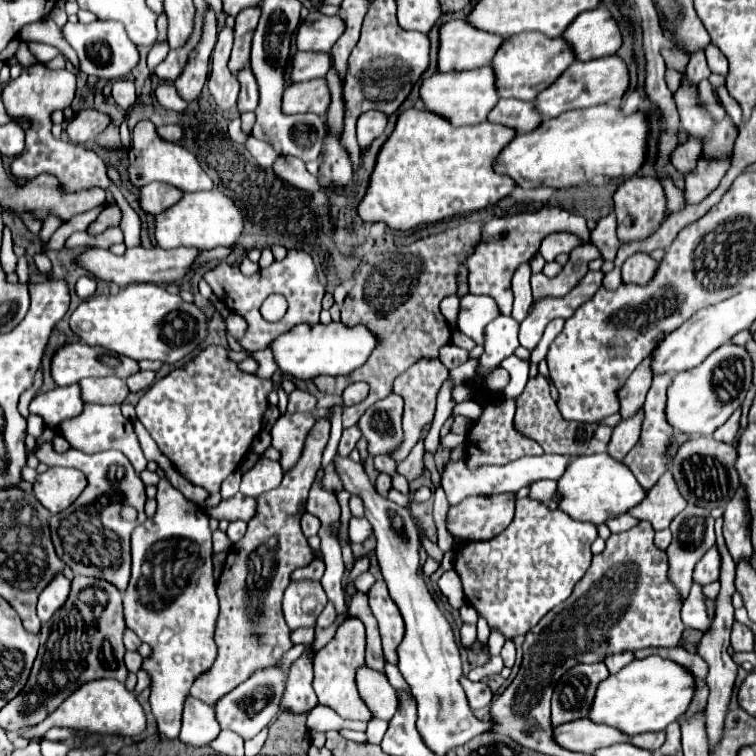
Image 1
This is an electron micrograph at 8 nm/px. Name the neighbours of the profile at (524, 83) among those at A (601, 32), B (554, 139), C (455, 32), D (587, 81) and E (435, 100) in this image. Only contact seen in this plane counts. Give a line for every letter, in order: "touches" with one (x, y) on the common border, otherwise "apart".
A: touches (570, 46)
B: apart
C: touches (496, 51)
D: touches (554, 81)
E: touches (495, 80)

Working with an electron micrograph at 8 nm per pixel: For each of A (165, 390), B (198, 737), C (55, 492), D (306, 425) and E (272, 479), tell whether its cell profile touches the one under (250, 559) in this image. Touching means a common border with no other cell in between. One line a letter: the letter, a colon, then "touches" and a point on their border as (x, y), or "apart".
A: apart
B: touches (200, 700)
C: apart
D: touches (303, 448)
E: touches (272, 489)

